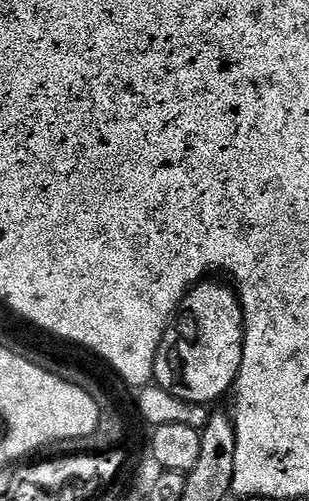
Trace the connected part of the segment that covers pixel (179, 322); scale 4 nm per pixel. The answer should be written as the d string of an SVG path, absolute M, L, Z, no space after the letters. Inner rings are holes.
M204 279L183 296L183 302L176 309L171 324L155 351L154 384L170 390L177 400L189 404L210 406L210 401L219 401L232 392L235 380L241 371L243 358L243 308L230 284L222 285L219 279Z

